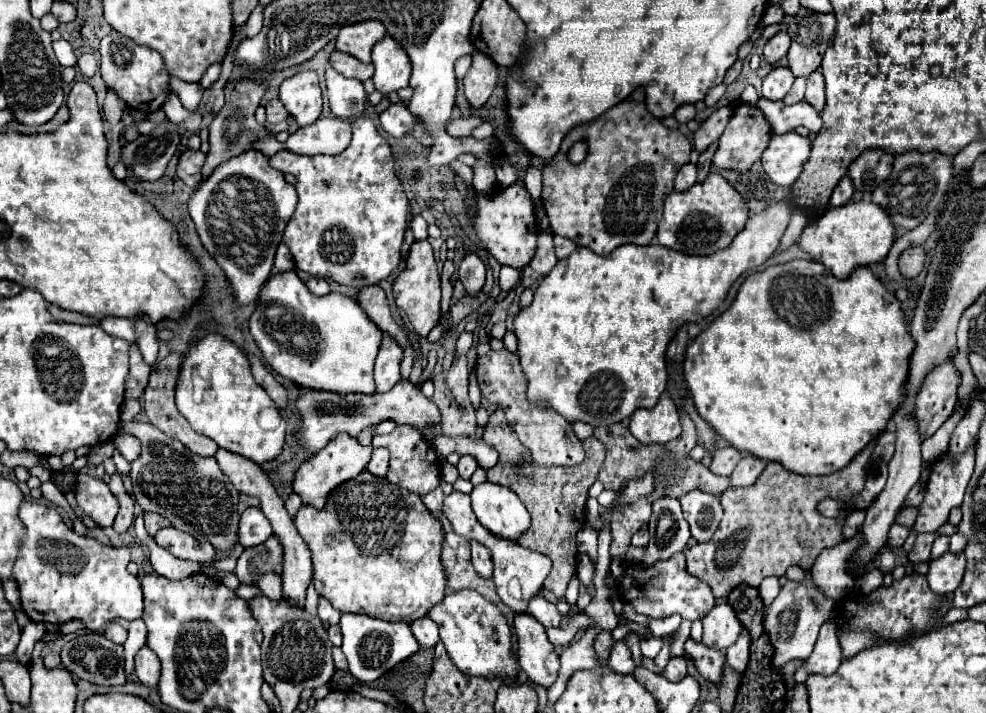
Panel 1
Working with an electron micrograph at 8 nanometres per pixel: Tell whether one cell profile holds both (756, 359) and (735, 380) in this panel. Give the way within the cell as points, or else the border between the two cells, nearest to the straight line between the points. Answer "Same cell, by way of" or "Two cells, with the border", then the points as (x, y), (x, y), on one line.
Same cell, by way of (744, 368)

